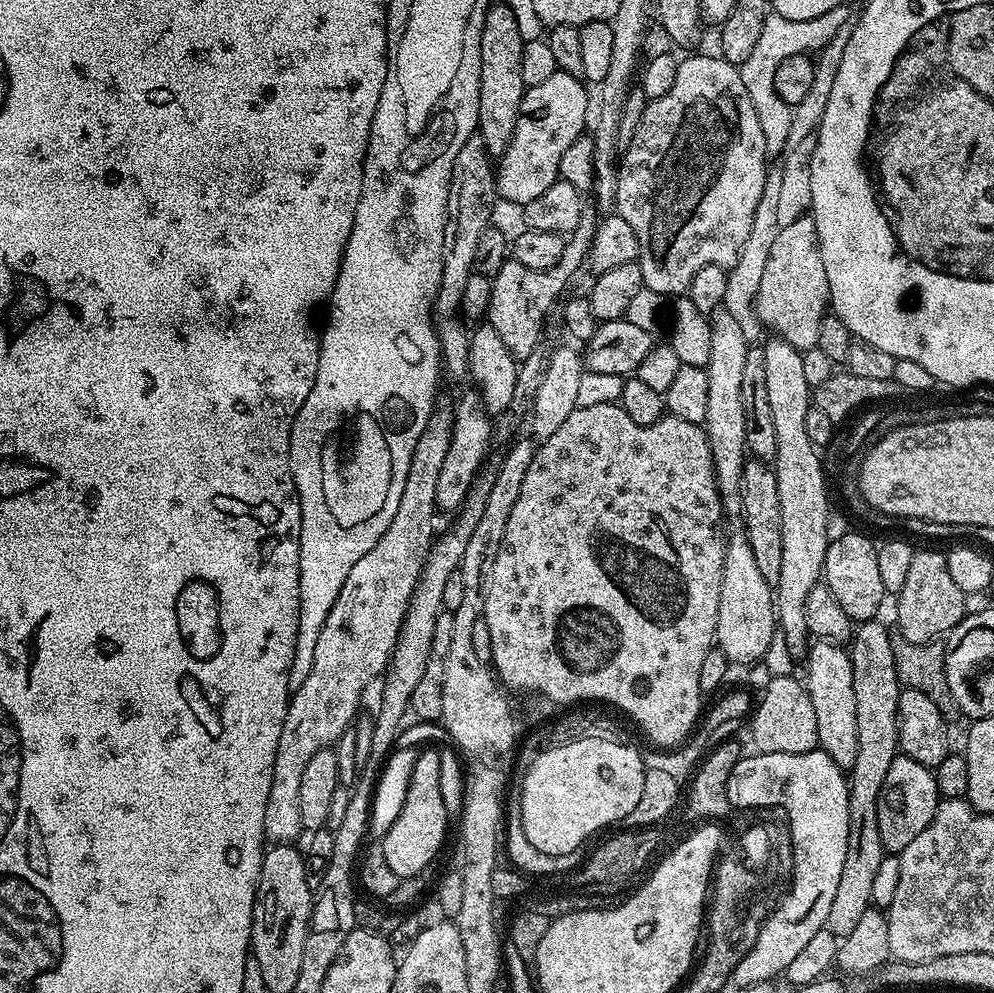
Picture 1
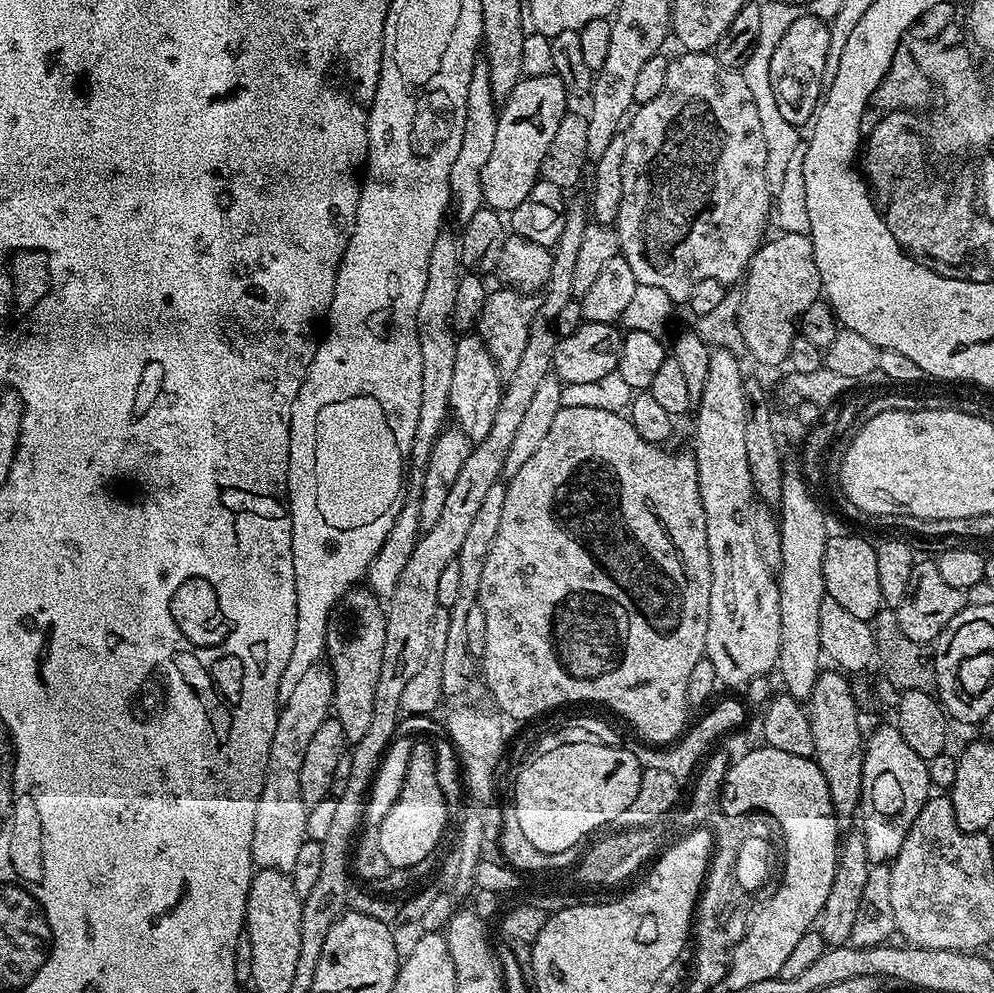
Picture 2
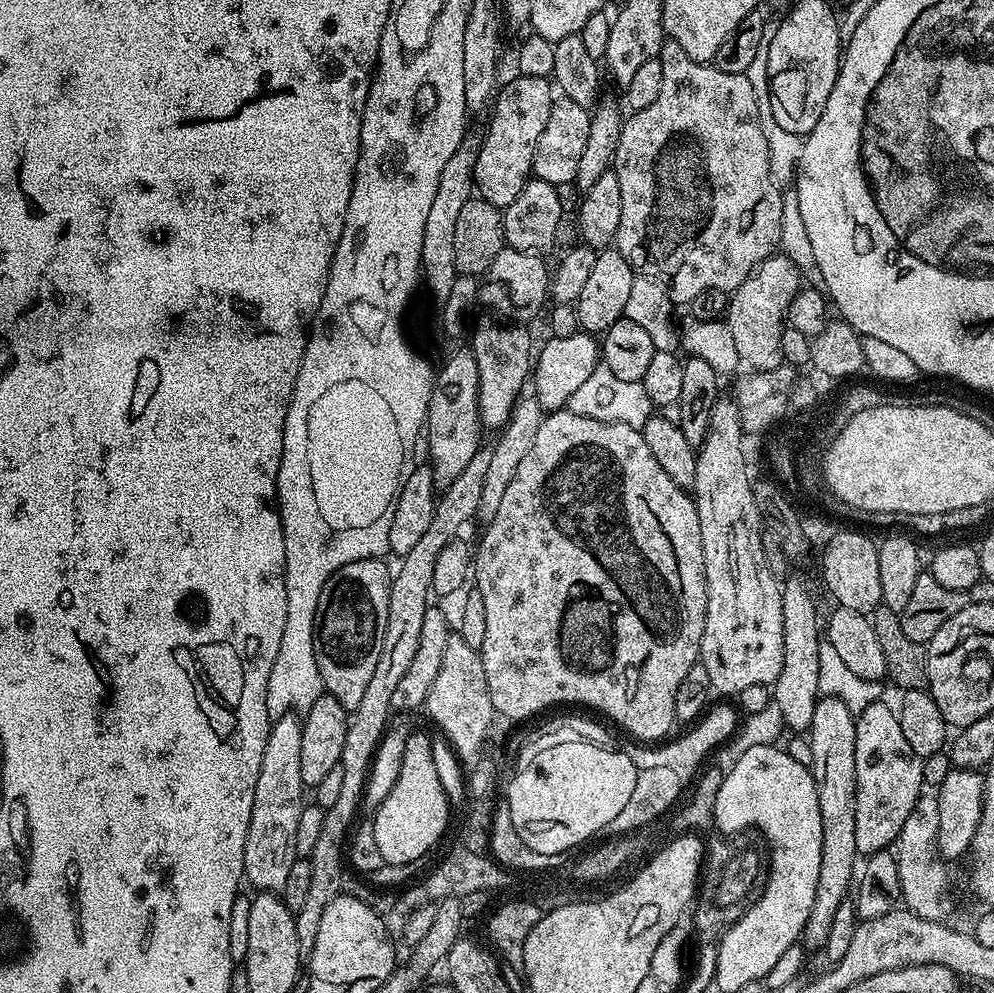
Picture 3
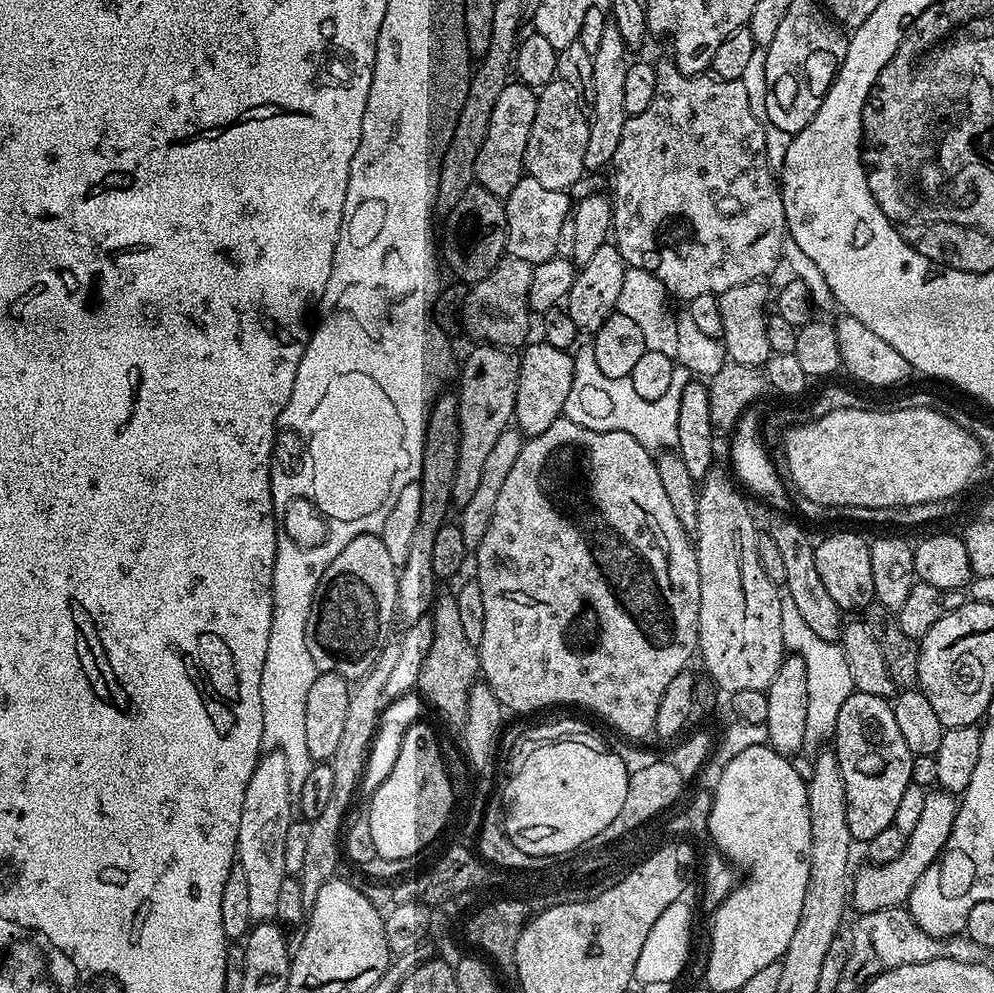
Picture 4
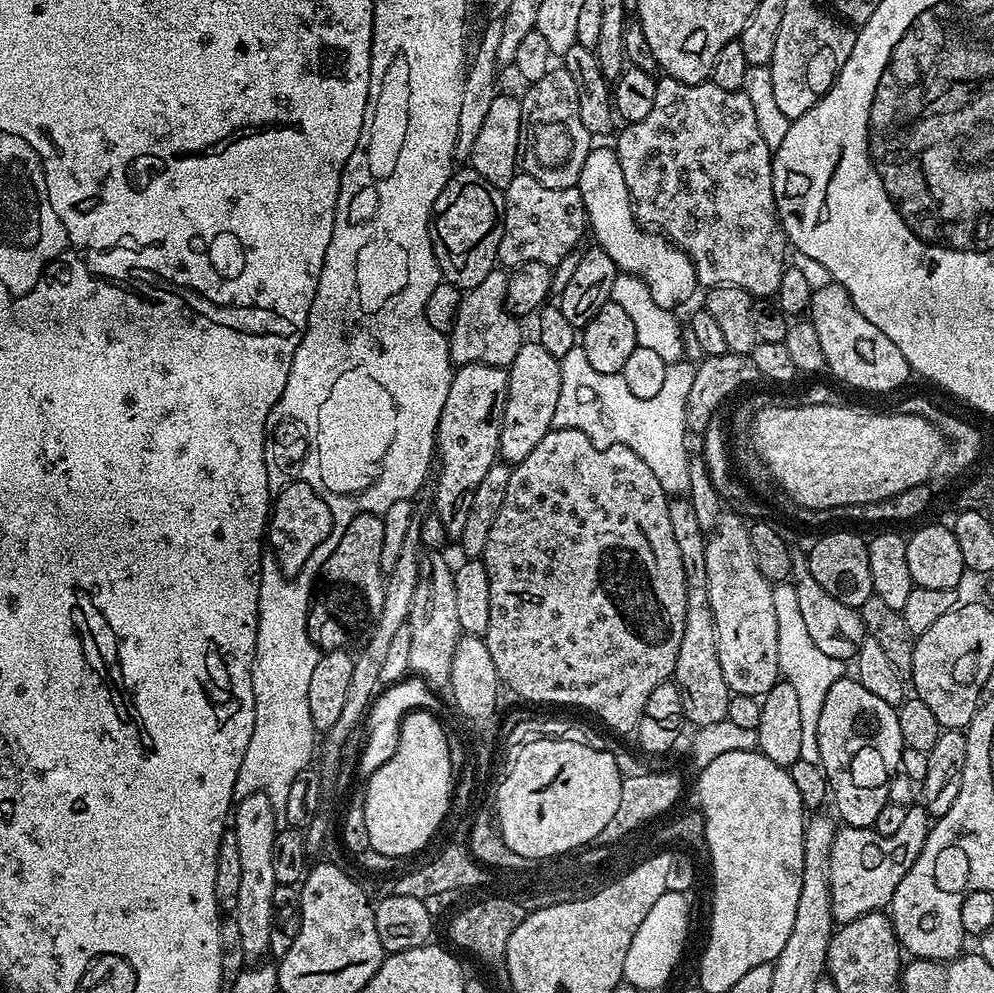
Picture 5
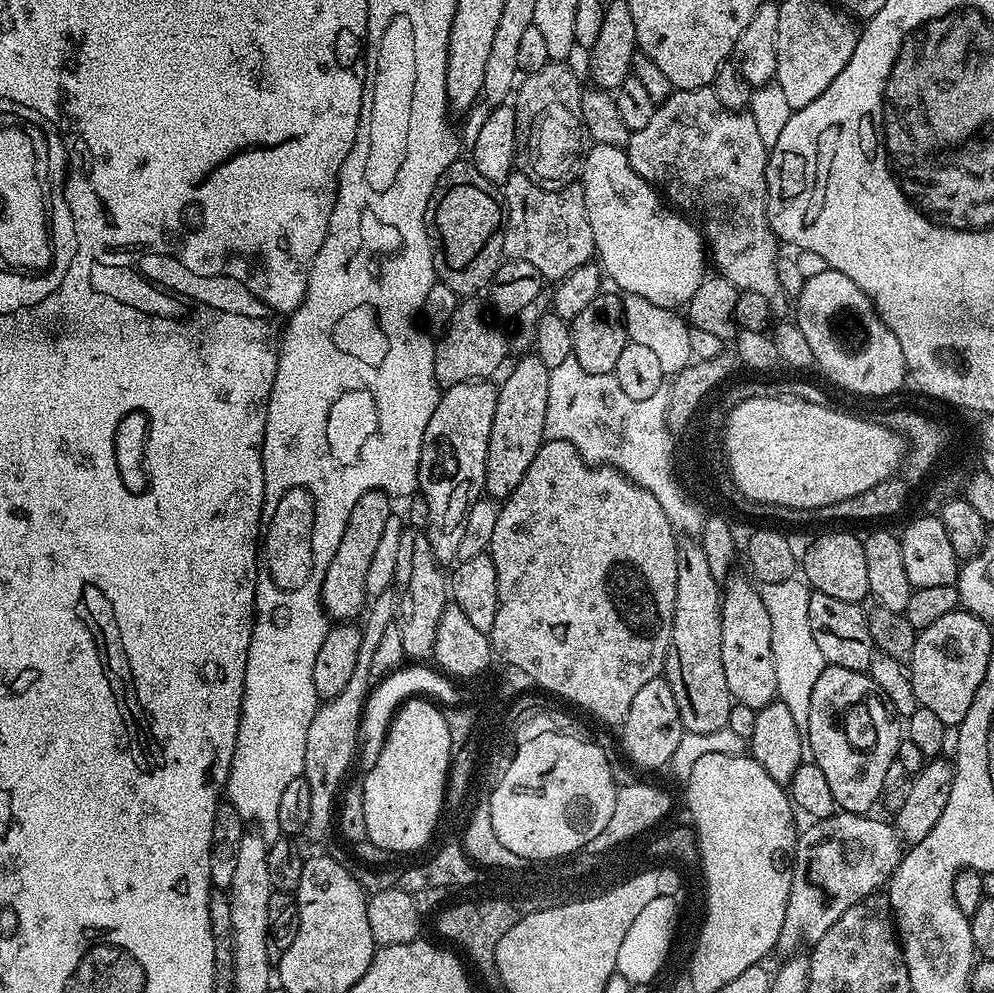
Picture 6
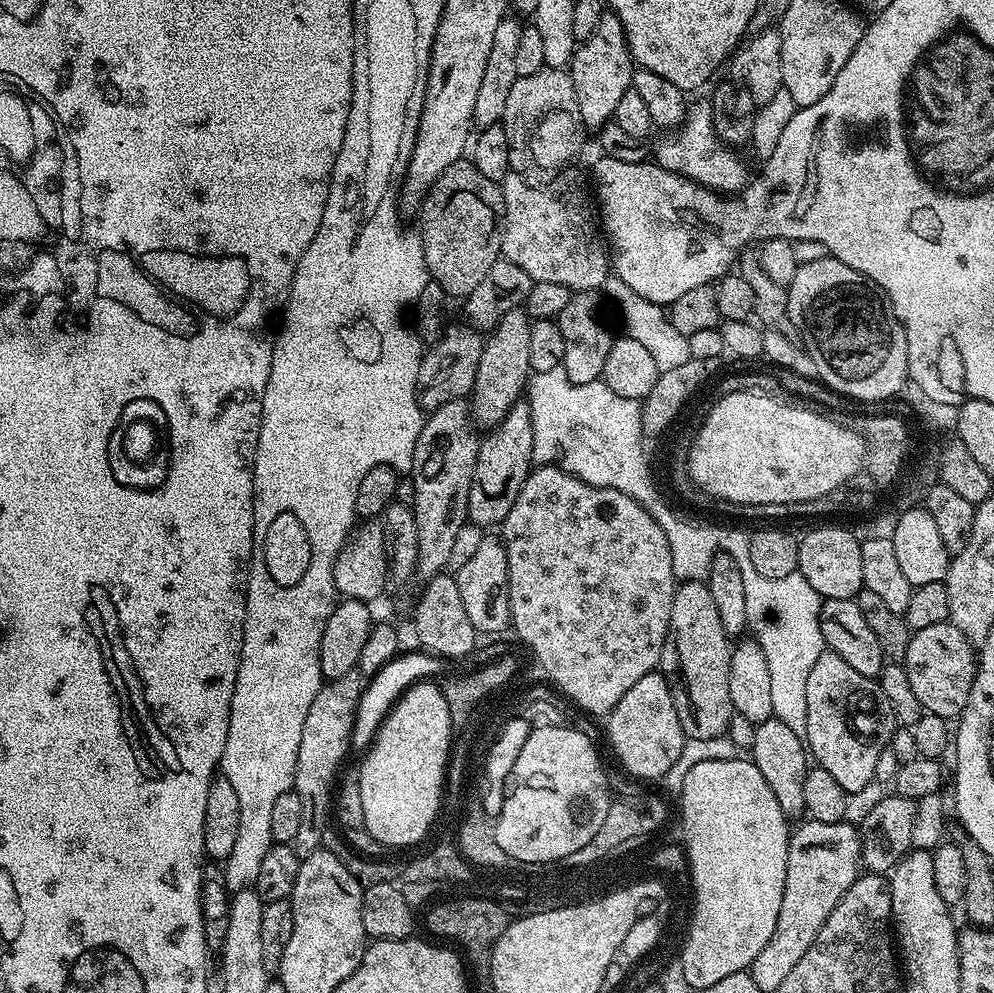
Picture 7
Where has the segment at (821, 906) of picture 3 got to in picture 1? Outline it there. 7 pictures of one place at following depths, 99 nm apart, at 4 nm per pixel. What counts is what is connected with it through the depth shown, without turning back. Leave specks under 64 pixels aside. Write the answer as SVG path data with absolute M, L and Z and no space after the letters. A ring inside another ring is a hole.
M816 642L806 653L808 660L808 676L806 687L810 694L810 703L814 706L814 715L818 717L818 748L830 754L830 758L845 770L854 766L854 758L858 758L858 706L854 706L854 674L852 658L844 652L839 643Z

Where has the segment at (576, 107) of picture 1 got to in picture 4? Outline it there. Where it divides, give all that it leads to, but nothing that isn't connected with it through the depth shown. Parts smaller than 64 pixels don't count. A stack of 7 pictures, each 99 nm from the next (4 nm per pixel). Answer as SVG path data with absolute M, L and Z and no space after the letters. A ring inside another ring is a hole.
M509 82L502 90L494 111L490 114L490 127L486 130L486 138L482 142L482 150L478 150L478 162L474 162L475 183L481 188L490 190L490 194L507 198L510 190L518 186L518 182L526 175L524 171L524 155L526 142L530 138L530 126L534 126L534 110L536 109L537 93L519 82Z

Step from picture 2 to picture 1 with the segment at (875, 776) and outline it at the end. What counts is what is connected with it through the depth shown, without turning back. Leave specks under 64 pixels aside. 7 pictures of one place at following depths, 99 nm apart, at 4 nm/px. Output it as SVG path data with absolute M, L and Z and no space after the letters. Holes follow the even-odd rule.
M896 755L886 773L884 793L878 806L878 834L882 834L885 853L898 854L906 850L906 846L910 846L910 842L914 842L914 838L918 838L918 834L930 826L930 818L934 818L934 810L941 799L933 769L914 762L914 758L909 756Z

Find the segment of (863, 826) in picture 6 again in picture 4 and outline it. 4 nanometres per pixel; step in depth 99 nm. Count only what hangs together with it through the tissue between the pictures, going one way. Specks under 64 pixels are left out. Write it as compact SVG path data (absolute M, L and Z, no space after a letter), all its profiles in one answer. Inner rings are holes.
M943 790L926 791L926 806L922 806L922 818L918 818L918 826L907 837L903 850L885 864L865 863L860 873L855 873L854 887L850 892L850 904L857 913L873 912L883 908L899 908L905 903L914 890L918 878L926 874L926 870L933 867L940 859L946 842L950 838L950 830L954 826L958 800L951 792Z

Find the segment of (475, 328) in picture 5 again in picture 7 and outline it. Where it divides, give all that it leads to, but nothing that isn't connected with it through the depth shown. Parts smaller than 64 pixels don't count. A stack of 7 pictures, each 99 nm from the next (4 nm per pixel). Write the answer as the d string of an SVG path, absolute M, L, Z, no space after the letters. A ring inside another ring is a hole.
M459 322L447 329L444 337L431 345L420 359L416 391L420 397L420 407L431 410L446 402L465 399L474 386L479 363L484 353L485 337L467 323Z

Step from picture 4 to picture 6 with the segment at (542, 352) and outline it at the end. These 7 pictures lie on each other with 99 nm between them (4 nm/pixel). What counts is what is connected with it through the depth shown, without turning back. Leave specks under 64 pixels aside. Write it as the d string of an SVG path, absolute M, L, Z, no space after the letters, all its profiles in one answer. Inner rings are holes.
M535 354L524 356L512 369L508 377L499 381L494 406L494 422L490 426L490 446L486 450L486 474L484 492L492 498L506 498L522 482L534 454L545 442L546 394L550 386L547 368Z

